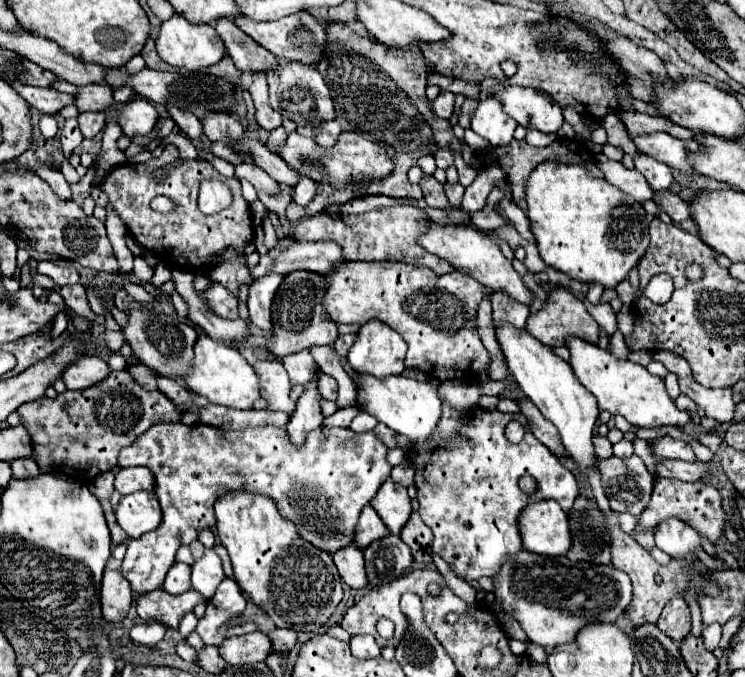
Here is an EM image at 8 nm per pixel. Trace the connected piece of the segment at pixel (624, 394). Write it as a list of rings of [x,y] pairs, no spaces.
[[[568,336],[566,348],[570,350],[570,366],[574,368],[574,374],[578,376],[582,386],[596,396],[600,410],[608,410],[612,416],[620,414],[630,424],[640,428],[654,428],[666,424],[682,428],[690,420],[690,416],[684,410],[678,410],[674,400],[670,400],[664,380],[652,376],[644,366],[630,360],[620,360],[608,350],[602,350],[596,344],[590,344],[576,336]]]

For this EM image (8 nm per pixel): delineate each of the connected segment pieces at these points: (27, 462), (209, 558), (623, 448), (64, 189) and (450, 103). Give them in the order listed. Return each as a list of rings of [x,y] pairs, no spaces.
[[[20,458],[12,462],[12,474],[14,478],[32,478],[40,474],[40,468],[32,458]]]
[[[206,548],[202,558],[192,564],[194,590],[198,590],[206,600],[210,600],[222,578],[224,578],[224,570],[222,570],[220,556],[214,552],[214,548]]]
[[[620,440],[618,444],[614,444],[614,456],[618,458],[630,458],[634,454],[634,446],[628,440]]]
[[[38,166],[34,172],[36,172],[42,180],[46,180],[46,182],[50,184],[50,188],[52,188],[58,196],[62,196],[62,198],[72,198],[70,186],[68,186],[68,182],[64,180],[62,172],[58,172],[58,170],[54,170],[54,168],[48,168],[48,166]]]
[[[440,92],[434,102],[430,102],[430,110],[438,118],[450,118],[454,114],[454,94],[452,92]]]

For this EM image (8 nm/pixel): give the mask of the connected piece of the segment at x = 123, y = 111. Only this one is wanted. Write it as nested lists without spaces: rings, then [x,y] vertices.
[[[130,100],[116,112],[116,122],[128,138],[150,134],[156,120],[158,112],[148,100]]]

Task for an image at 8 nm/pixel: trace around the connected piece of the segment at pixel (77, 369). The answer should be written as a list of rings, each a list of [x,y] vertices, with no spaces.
[[[80,356],[74,364],[66,366],[60,374],[68,390],[82,390],[94,386],[98,380],[104,380],[110,374],[108,364],[98,356]]]

